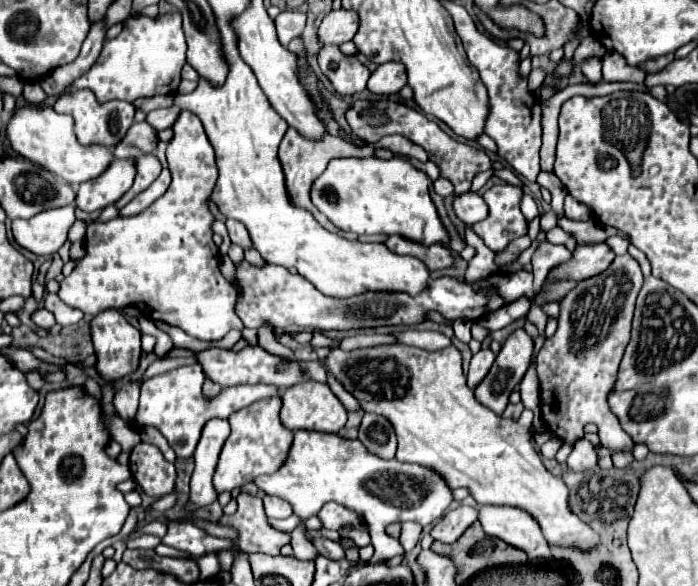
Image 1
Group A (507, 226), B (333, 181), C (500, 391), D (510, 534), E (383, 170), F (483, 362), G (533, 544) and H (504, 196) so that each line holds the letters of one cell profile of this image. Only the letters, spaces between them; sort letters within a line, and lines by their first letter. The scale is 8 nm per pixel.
A H
B E
C
D G
F

